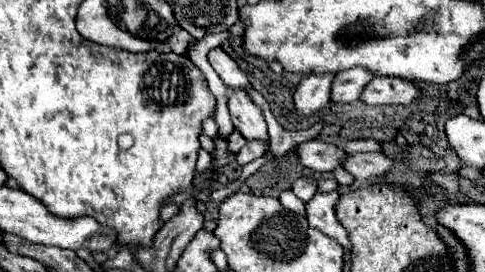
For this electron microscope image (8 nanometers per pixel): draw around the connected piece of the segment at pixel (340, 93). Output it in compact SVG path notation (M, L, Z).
M351 67L343 73L339 73L333 81L331 89L331 101L341 101L341 103L351 103L357 101L359 95L363 93L363 85L371 81L375 75L367 73L363 67Z

